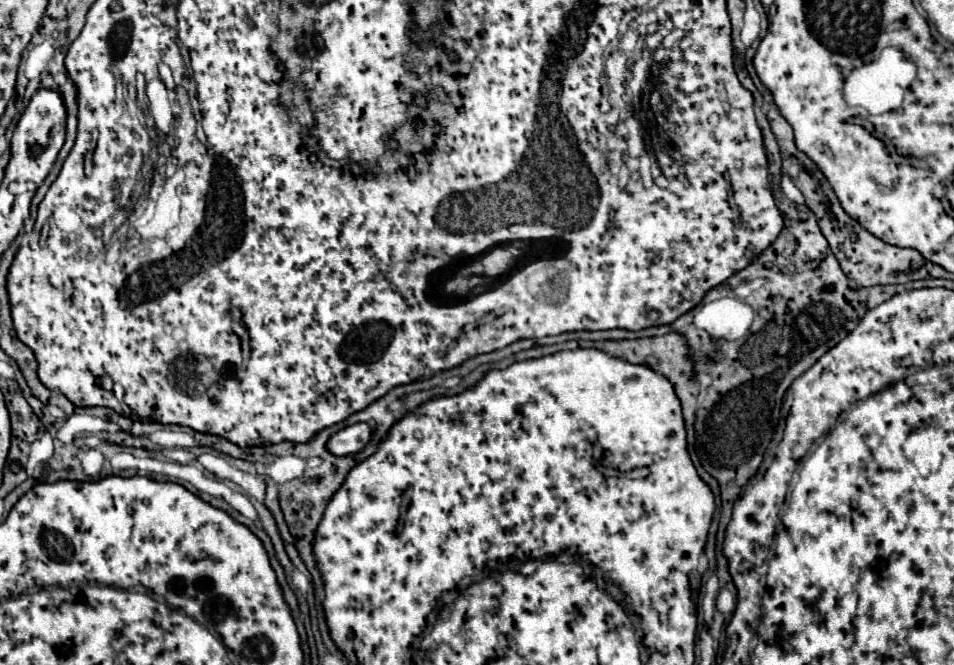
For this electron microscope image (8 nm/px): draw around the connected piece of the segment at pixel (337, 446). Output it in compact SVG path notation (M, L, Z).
M366 422L362 424L352 424L344 430L340 430L336 436L330 438L328 442L328 450L334 456L346 456L346 454L356 454L360 452L372 438L374 428Z

